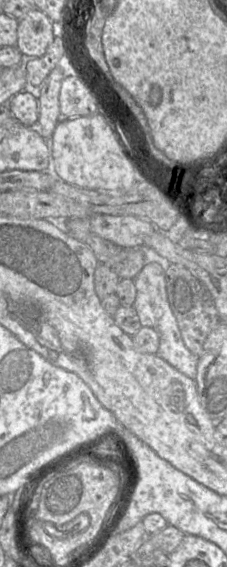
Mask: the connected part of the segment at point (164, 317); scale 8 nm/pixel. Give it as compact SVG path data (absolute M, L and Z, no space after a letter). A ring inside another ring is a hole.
M156 262L148 263L133 280L136 287L133 307L141 325L153 328L159 336L157 355L185 376L195 380L199 357L195 356L183 342L177 320L168 302L164 269Z

